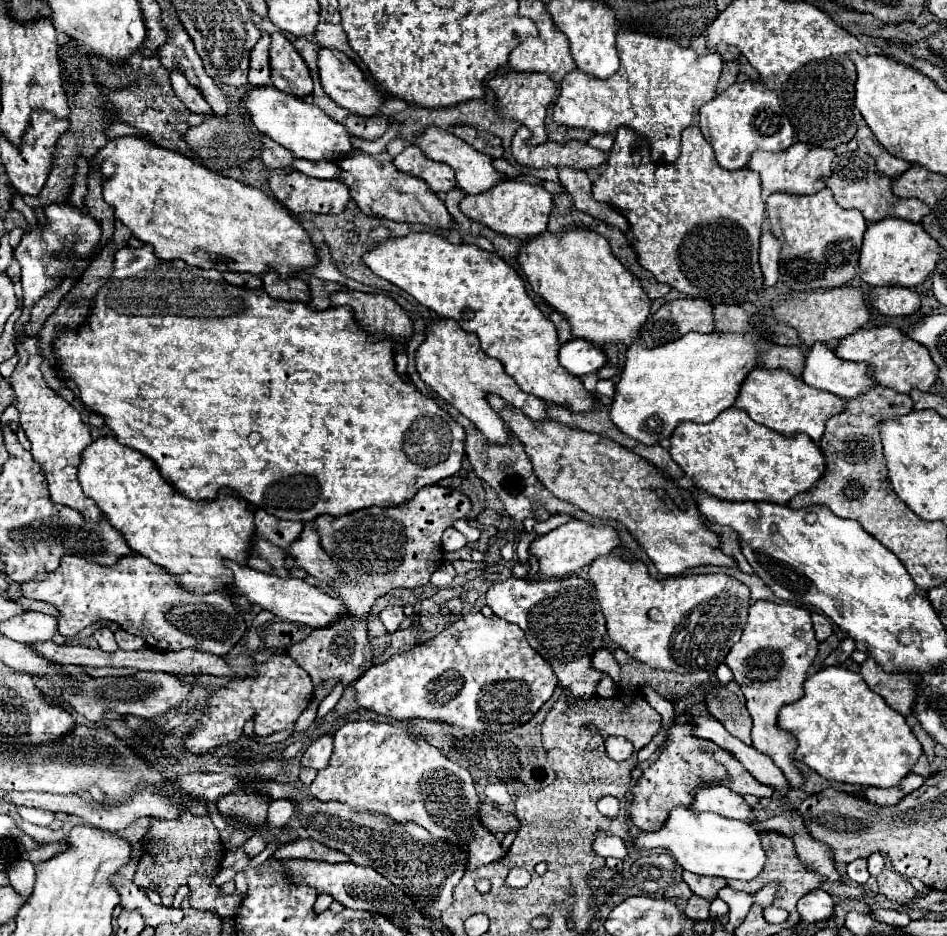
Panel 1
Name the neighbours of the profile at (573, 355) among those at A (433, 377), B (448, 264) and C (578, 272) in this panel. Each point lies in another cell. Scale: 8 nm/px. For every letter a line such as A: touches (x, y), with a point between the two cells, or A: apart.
A: apart
B: touches (563, 366)
C: touches (589, 341)

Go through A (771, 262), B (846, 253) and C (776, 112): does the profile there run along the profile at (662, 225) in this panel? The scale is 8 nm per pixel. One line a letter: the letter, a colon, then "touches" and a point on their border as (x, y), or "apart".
A: touches (758, 259)
B: touches (764, 211)
C: touches (714, 153)

